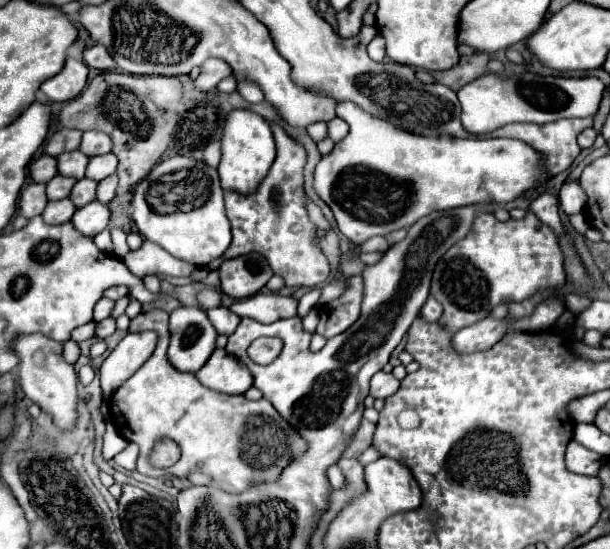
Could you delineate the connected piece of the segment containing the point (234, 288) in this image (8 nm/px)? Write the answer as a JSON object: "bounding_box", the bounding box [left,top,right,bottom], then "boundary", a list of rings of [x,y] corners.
{"bounding_box":[219,254,273,298],"boundary":[[[245,254],[225,260],[219,268],[221,292],[233,298],[249,298],[257,294],[273,276],[267,260],[261,254]]]}

